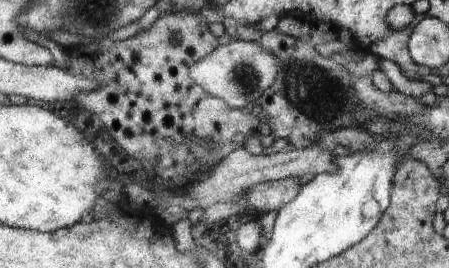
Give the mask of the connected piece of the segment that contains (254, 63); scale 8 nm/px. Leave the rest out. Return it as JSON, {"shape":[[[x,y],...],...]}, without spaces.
{"shape":[[[230,41],[215,48],[210,55],[189,67],[189,76],[213,97],[241,109],[248,102],[256,103],[259,96],[276,76],[273,54],[259,44],[250,41]]]}

